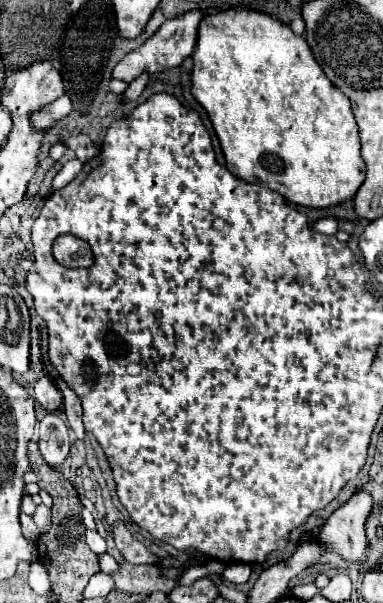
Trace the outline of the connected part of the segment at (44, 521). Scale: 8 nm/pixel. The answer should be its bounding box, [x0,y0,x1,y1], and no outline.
[34,504,50,534]

